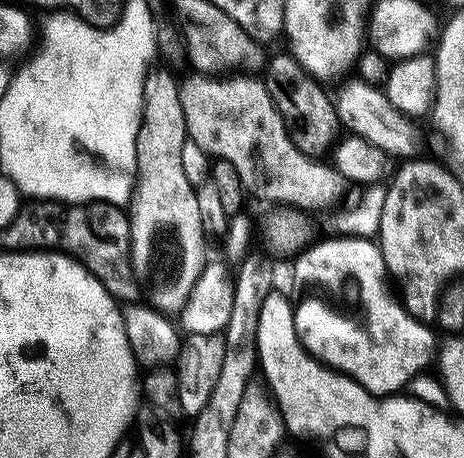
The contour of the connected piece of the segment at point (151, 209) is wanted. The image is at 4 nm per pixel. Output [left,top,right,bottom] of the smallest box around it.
[128,67,207,314]

